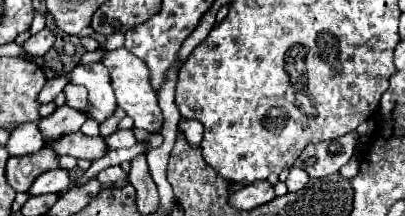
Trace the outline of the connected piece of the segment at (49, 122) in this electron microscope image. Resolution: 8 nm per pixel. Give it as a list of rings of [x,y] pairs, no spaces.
[[[63,104],[51,116],[43,118],[39,128],[43,130],[43,138],[47,140],[47,138],[57,138],[57,136],[69,134],[69,132],[77,132],[83,126],[83,122],[85,122],[85,114]]]

